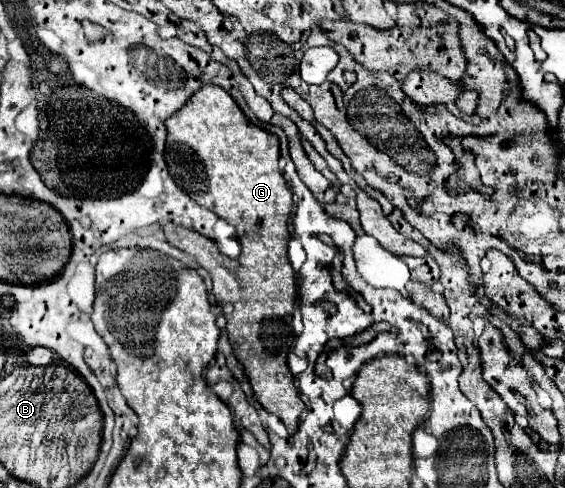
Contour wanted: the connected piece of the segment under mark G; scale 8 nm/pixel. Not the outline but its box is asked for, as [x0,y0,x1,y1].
[164,84,304,432]

